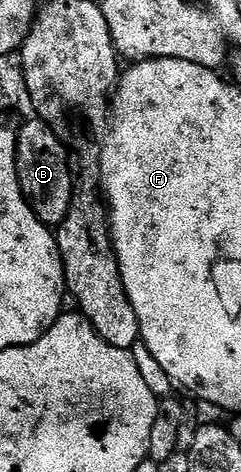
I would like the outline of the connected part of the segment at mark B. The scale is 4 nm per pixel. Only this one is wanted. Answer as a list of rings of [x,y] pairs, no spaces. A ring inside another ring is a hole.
[[[38,116],[32,117],[32,122],[25,123],[23,127],[20,125],[17,133],[19,135],[17,140],[17,176],[21,184],[21,192],[25,196],[29,208],[33,208],[37,220],[41,220],[46,226],[57,228],[65,220],[65,216],[69,212],[69,204],[73,200],[75,180],[71,172],[71,159],[67,147],[55,135],[53,128],[49,128],[49,124],[45,124]]]

